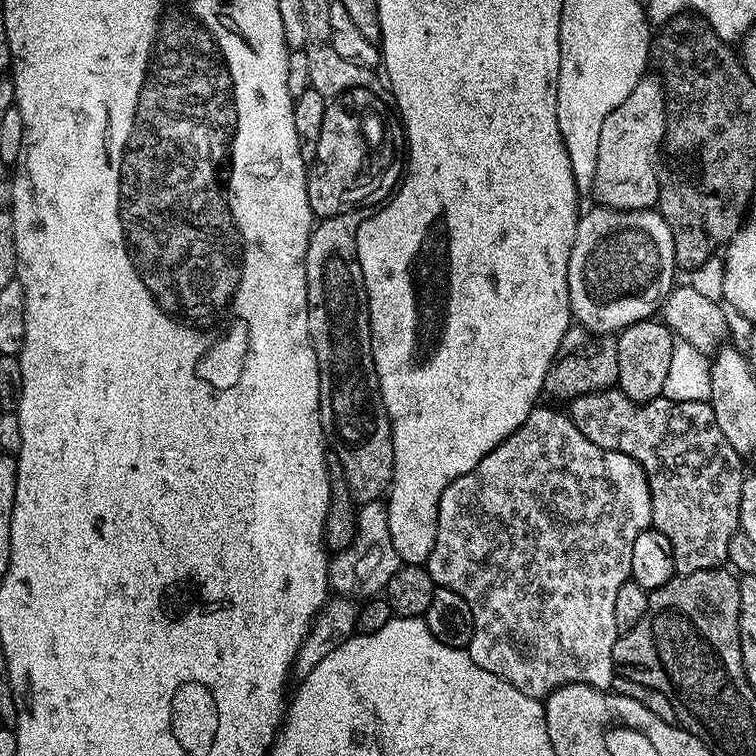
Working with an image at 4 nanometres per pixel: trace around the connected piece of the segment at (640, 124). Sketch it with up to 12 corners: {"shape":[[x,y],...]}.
{"shape":[[645,78],[602,122],[591,195],[655,209],[664,89]]}

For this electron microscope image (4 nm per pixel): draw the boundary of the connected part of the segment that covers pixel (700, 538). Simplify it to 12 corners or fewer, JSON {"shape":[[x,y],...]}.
{"shape":[[577,396],[648,476],[679,575],[728,564],[746,469],[711,403]]}

